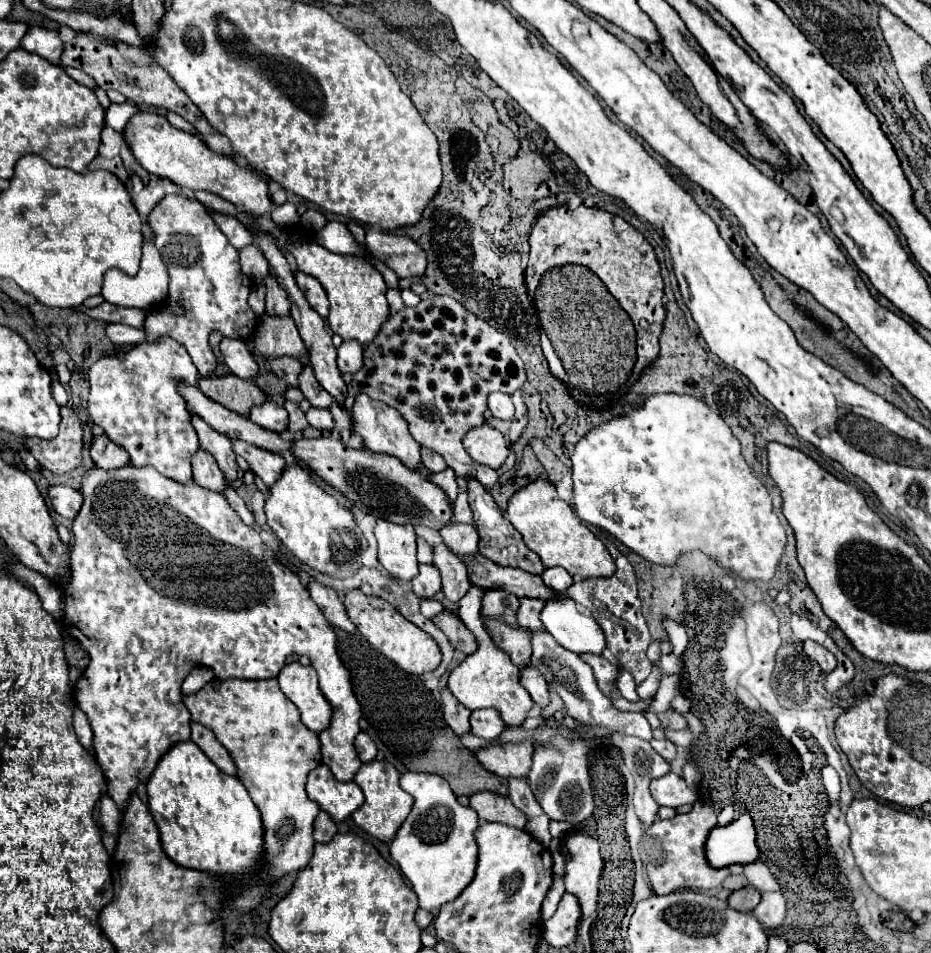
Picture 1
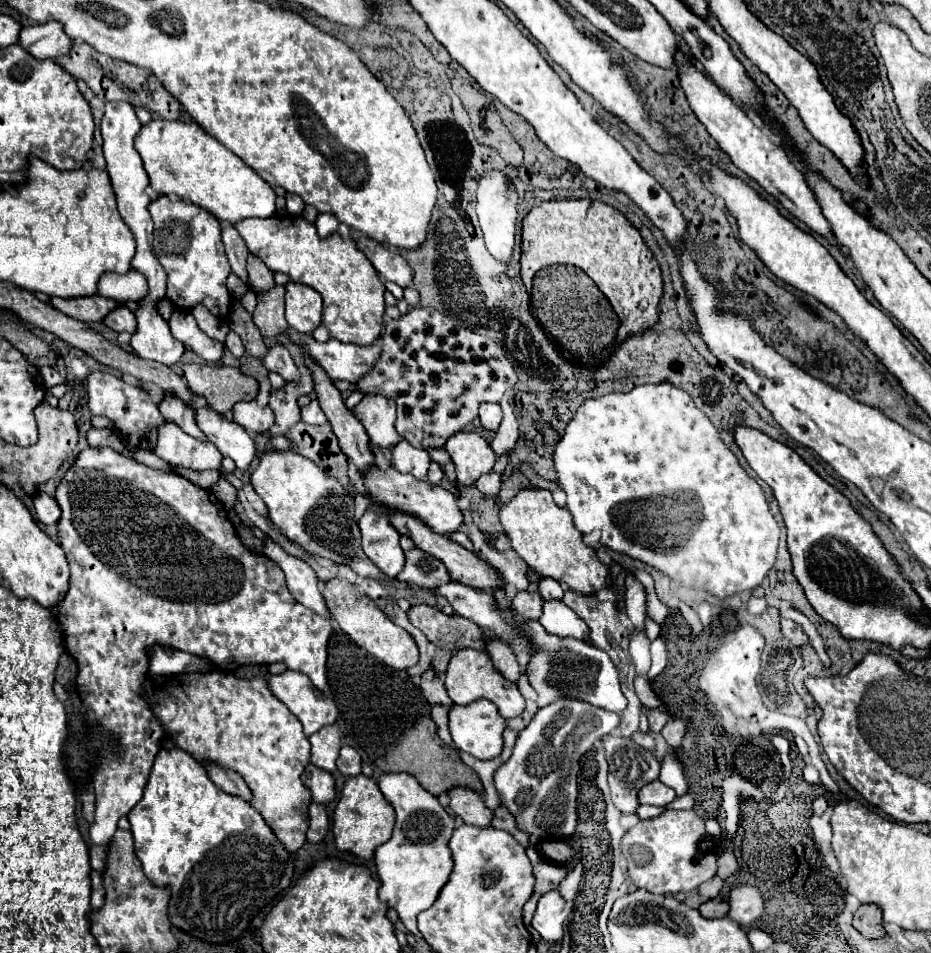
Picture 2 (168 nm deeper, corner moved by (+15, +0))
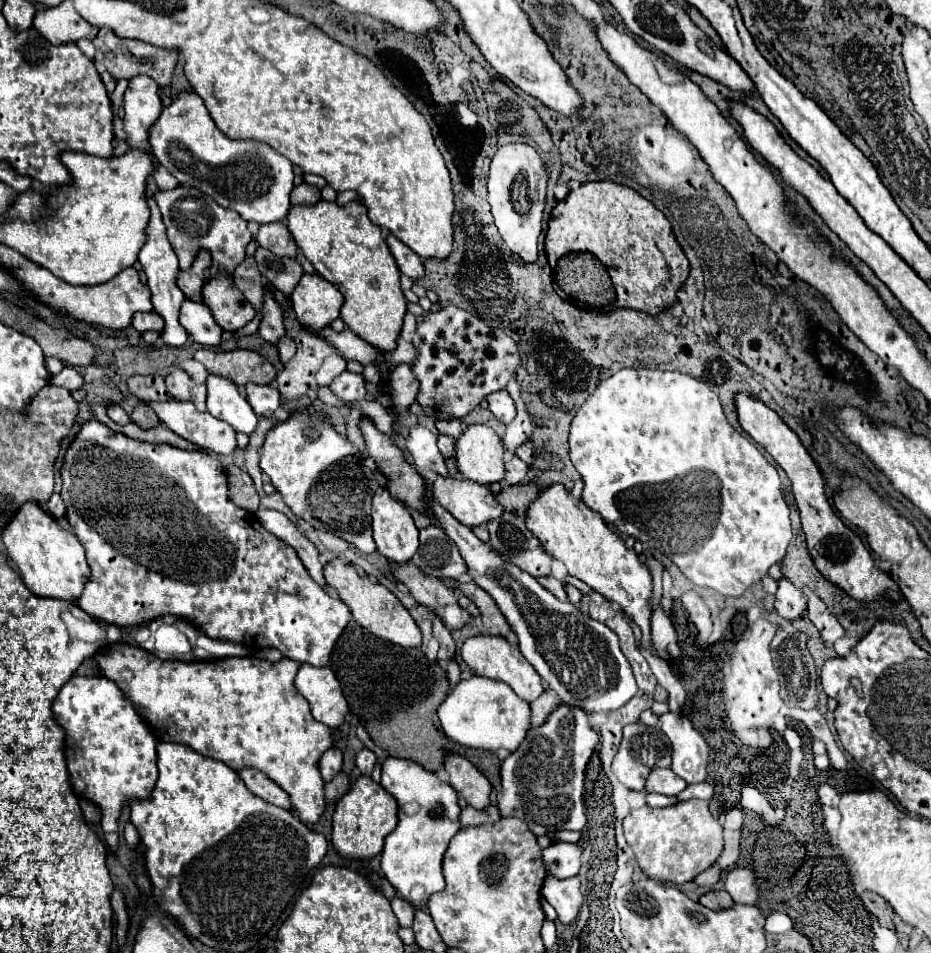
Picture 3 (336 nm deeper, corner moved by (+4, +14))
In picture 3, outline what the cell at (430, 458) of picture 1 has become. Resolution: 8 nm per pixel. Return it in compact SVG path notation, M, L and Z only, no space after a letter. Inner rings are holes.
M413 426L407 434L407 452L411 454L411 462L419 472L425 474L447 474L447 466L443 456L437 450L437 436L427 428Z

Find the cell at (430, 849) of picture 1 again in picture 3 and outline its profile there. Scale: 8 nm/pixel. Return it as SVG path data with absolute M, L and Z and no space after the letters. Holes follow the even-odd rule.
M403 758L383 760L381 784L399 804L399 824L385 838L381 854L383 876L401 894L401 898L411 902L415 908L425 908L429 896L445 888L443 856L451 838L461 828L457 792L453 786L441 782L433 772L427 772L423 766Z

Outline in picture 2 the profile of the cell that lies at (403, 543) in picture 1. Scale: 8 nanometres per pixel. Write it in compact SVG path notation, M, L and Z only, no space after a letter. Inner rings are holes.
M368 510L360 518L362 530L362 548L366 556L390 578L396 578L398 572L404 568L404 552L400 548L400 534L388 522L388 516L376 514Z

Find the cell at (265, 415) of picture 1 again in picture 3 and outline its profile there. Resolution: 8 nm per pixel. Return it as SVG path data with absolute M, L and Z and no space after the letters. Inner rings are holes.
M247 384L245 390L247 390L247 402L251 404L257 416L273 416L275 410L281 406L281 394L271 386Z

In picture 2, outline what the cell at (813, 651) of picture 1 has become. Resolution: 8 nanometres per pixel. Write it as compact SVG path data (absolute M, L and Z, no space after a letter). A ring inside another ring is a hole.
M780 618L780 628L782 628L782 634L792 640L794 646L802 646L808 642L808 636L804 636L804 630L800 628L800 624L796 624L794 620L788 620L788 618Z

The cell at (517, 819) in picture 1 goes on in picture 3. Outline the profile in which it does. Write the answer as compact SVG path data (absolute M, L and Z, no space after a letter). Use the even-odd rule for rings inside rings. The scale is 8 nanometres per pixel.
M449 754L445 758L445 770L451 776L451 786L461 794L469 806L483 810L489 806L489 794L491 794L491 784L489 780L463 756L459 754Z

